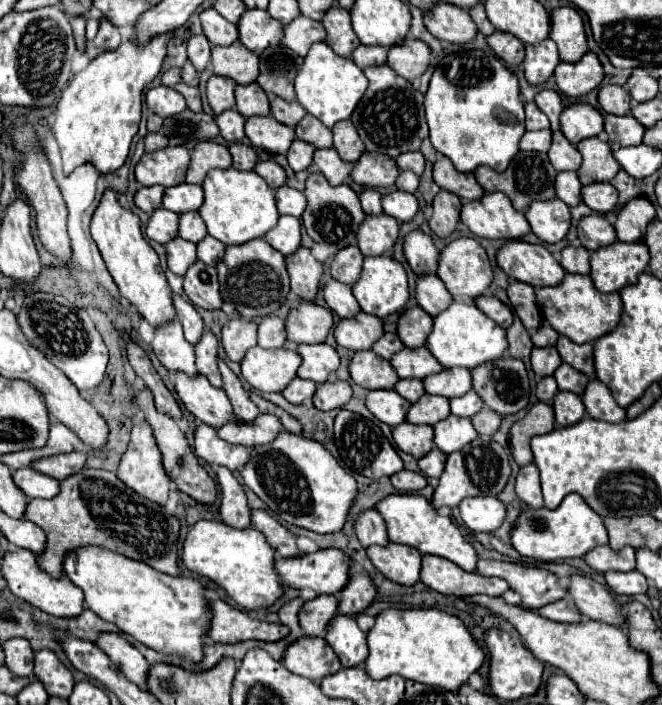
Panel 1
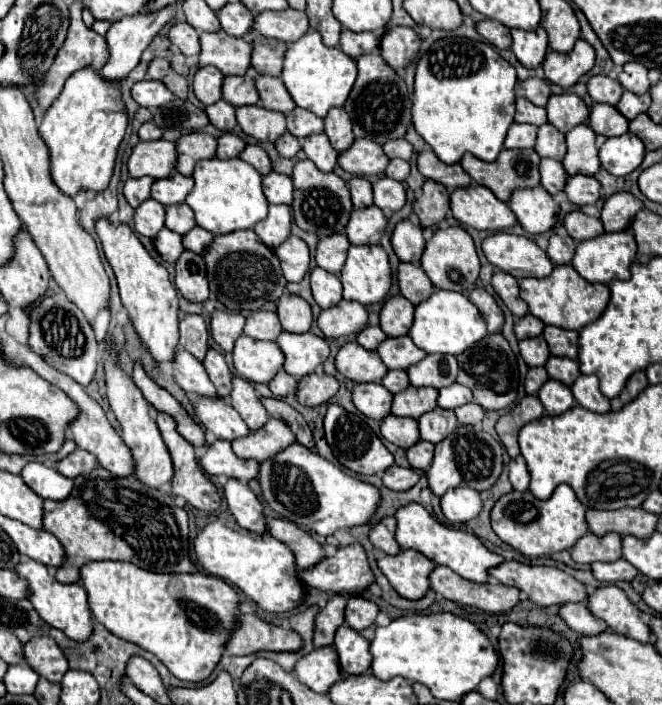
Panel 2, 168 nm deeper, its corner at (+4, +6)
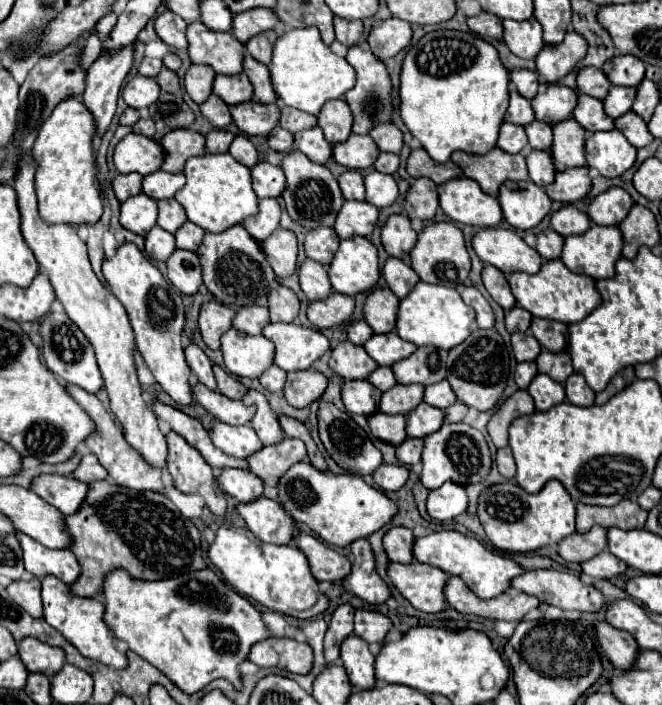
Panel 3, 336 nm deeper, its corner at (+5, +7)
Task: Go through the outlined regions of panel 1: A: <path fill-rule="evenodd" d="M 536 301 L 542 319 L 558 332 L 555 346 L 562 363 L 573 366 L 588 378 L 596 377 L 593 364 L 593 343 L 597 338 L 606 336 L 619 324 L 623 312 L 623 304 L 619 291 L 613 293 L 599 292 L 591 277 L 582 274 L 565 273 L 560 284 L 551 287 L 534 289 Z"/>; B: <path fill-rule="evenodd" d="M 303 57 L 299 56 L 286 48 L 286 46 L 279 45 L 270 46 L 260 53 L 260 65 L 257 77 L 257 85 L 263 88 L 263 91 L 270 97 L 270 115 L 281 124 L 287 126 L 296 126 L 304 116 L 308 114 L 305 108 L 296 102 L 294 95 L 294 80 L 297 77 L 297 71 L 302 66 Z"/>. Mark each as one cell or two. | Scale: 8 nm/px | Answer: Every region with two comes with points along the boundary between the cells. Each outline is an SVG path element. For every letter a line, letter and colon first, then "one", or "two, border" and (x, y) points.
A: two, border (560, 336), (565, 335), (577, 343), (592, 343)
B: two, border (270, 97), (277, 96), (288, 100), (295, 100)

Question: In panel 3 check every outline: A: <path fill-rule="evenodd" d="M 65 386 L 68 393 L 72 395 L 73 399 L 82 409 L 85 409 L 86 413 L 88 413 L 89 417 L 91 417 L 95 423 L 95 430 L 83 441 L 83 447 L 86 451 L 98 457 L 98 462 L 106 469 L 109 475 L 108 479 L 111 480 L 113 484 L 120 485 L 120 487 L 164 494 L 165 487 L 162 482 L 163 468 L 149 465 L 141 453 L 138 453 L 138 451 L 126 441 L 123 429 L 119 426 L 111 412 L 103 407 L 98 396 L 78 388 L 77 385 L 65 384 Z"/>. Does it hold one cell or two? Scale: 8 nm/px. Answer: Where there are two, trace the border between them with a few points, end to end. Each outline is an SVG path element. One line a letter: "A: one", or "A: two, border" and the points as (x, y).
A: one

